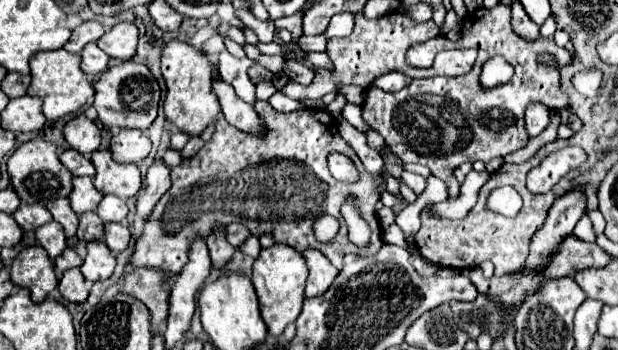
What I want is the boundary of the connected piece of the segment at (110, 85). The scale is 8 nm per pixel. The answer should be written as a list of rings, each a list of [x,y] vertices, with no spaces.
[[[128,60],[128,62],[118,62],[116,66],[110,66],[100,76],[100,80],[96,80],[94,90],[96,90],[94,108],[98,112],[98,120],[106,128],[116,126],[116,128],[146,130],[156,118],[156,110],[160,102],[160,86],[144,64],[136,64]]]

